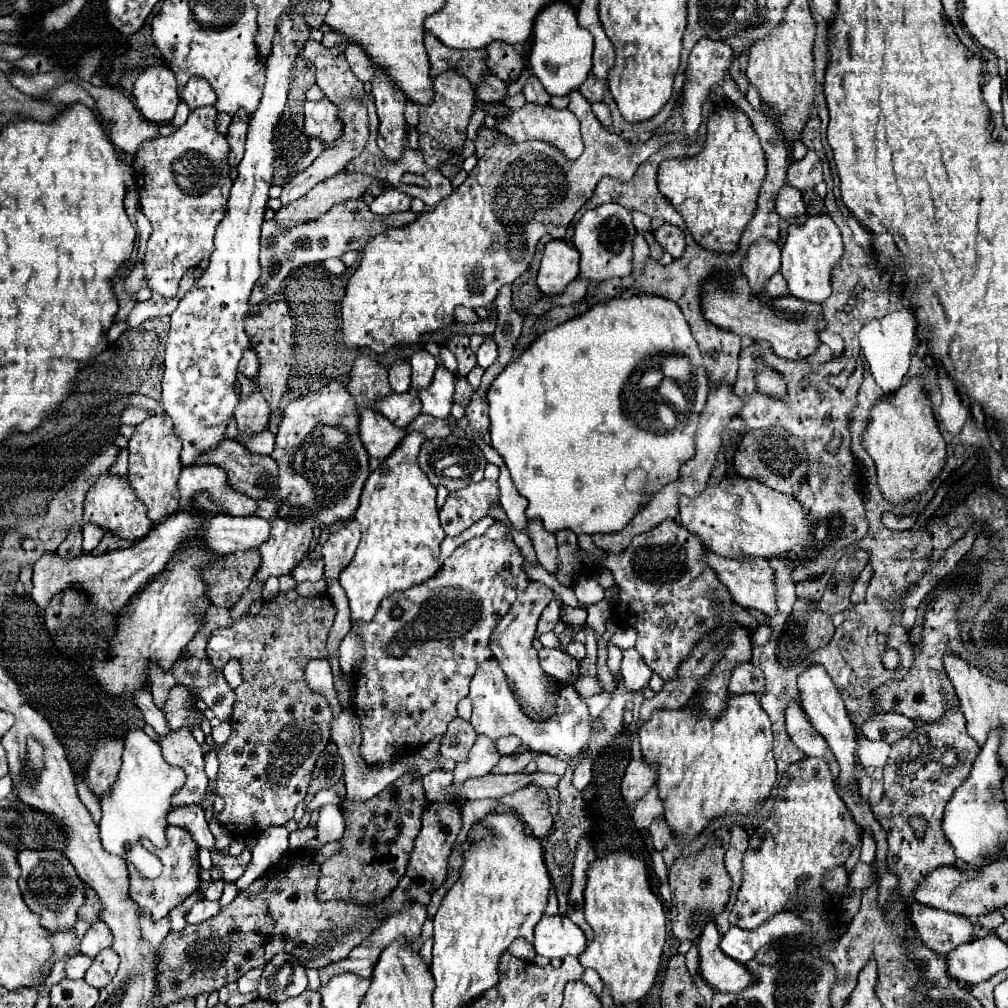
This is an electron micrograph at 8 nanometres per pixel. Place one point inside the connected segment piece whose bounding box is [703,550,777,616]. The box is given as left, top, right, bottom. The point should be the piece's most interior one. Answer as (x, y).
(749, 580)

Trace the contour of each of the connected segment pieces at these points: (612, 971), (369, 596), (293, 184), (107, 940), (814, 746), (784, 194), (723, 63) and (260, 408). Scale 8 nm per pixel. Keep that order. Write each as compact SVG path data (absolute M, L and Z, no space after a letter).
M617 850L613 854L607 854L591 862L587 870L587 886L585 886L585 920L593 928L595 938L579 956L581 966L599 972L601 980L611 988L611 996L617 1006L623 1006L627 1002L637 1002L639 998L643 998L655 982L667 930L663 920L663 904L651 890L649 866L637 852Z
M419 432L407 434L389 460L369 474L363 486L361 502L355 512L363 538L353 560L339 576L351 604L351 620L369 622L385 596L421 584L441 568L439 544L445 532L437 516L437 490L417 466L417 454L423 442L425 438Z
M345 100L345 102L339 104L339 118L341 118L343 124L345 124L345 134L335 142L333 148L325 148L323 154L321 154L305 172L297 174L291 182L287 182L287 184L283 186L283 194L281 194L281 204L283 204L283 206L287 206L289 202L301 198L301 196L303 196L305 192L309 192L317 182L321 182L321 180L325 180L325 178L329 178L329 176L335 176L335 174L339 174L339 172L343 172L345 166L347 166L355 156L359 156L359 152L363 150L365 140L367 140L367 136L369 136L369 132L367 132L367 120L369 120L369 118L367 118L367 110L365 110L363 106L357 106L353 100Z
M93 922L91 928L85 932L85 936L81 938L81 954L95 958L103 948L111 946L111 930L107 928L105 922Z
M797 700L789 702L789 706L787 706L787 710L785 710L785 728L787 728L787 734L791 736L791 740L795 742L795 746L797 746L801 752L805 752L807 756L823 758L823 760L829 764L829 768L831 768L831 772L833 772L833 778L835 778L835 782L837 782L837 778L839 778L837 760L833 758L833 752L829 750L829 746L827 746L827 742L821 738L821 734L817 734L817 732L811 728L811 724L809 724L807 716L803 714L803 710L801 710L801 706L799 706Z
M785 184L779 194L777 194L777 202L775 202L777 214L783 220L791 220L791 218L799 218L805 214L805 204L803 204L803 196L799 190L793 190L793 186Z
M701 38L695 48L691 50L689 54L689 66L687 66L687 82L683 86L683 98L685 98L685 104L683 104L683 116L685 116L685 134L687 136L695 136L697 130L699 130L699 124L701 124L701 104L705 102L707 94L713 90L713 86L721 84L723 80L723 74L725 70L729 70L731 66L731 60L733 60L733 52L731 48L721 42L721 40L711 40L711 38Z
M253 390L249 396L239 398L235 420L239 426L239 436L235 440L241 442L243 432L261 432L267 428L269 422L269 404L265 402L263 394L259 390Z

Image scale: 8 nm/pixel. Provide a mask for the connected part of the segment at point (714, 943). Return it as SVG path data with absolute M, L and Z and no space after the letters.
M707 922L699 936L699 970L701 976L719 992L739 992L749 986L751 974L745 966L727 958L719 948L721 934L715 922Z

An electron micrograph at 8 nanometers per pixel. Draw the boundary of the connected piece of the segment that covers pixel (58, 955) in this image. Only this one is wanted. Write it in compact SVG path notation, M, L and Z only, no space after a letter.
M69 928L65 932L51 932L51 942L53 942L53 958L49 960L49 964L53 966L57 960L65 958L77 944L77 936L75 936L75 928Z

